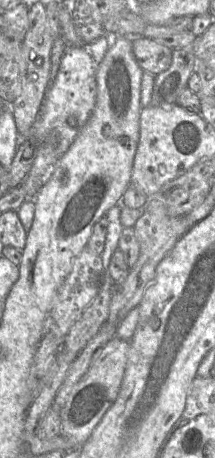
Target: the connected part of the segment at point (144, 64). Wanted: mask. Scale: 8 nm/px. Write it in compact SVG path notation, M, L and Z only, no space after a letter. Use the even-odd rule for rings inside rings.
M134 39L132 49L138 65L144 72L157 75L171 65L173 50L154 40Z

